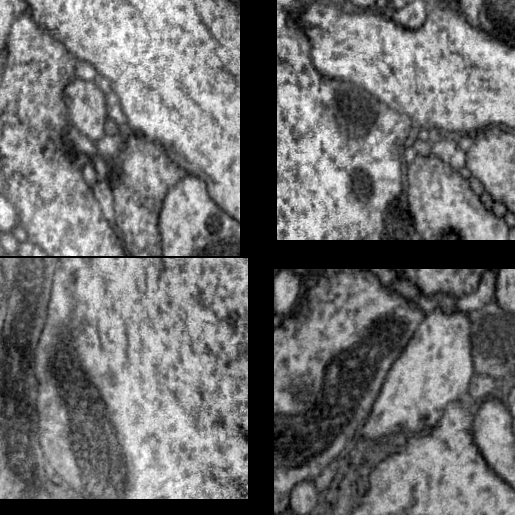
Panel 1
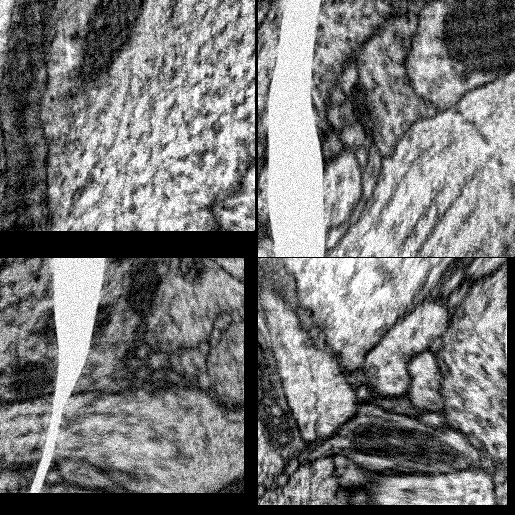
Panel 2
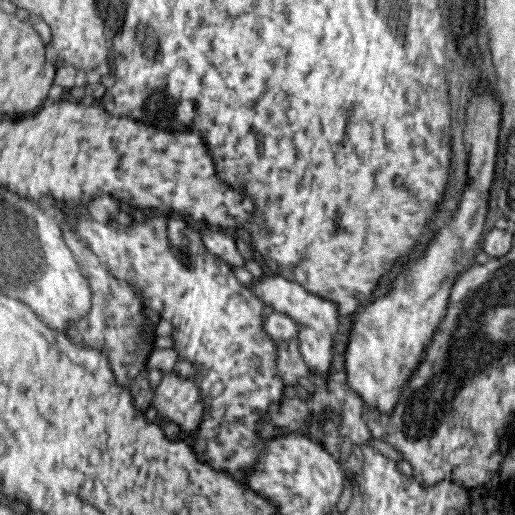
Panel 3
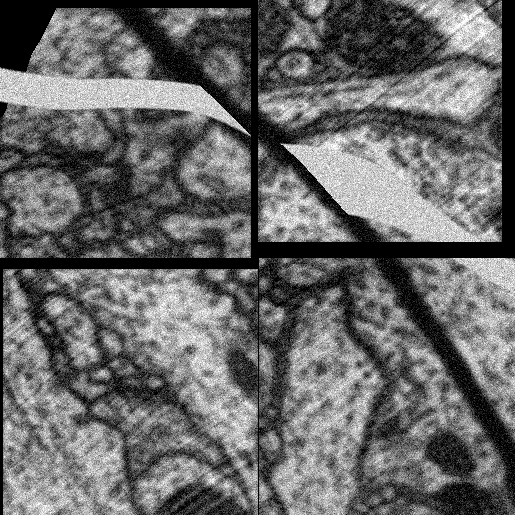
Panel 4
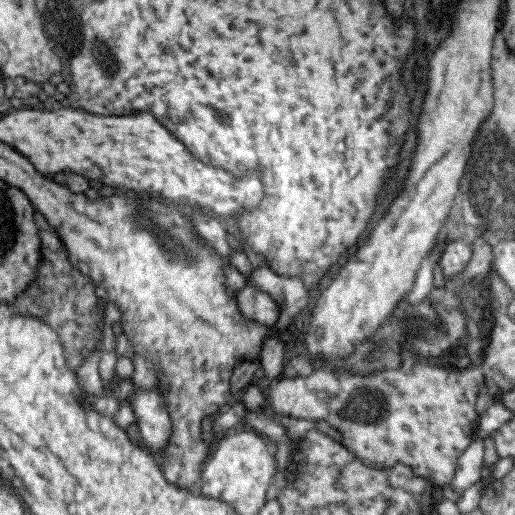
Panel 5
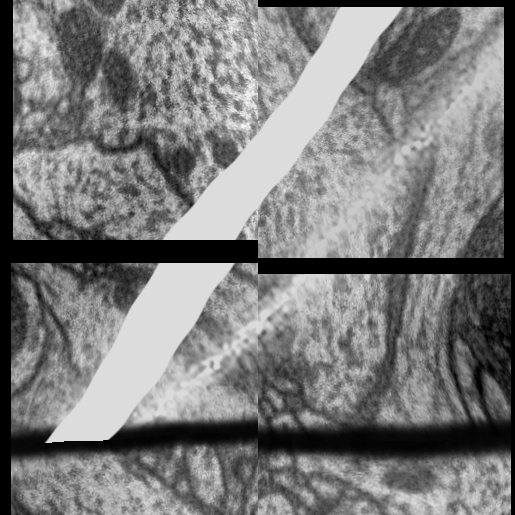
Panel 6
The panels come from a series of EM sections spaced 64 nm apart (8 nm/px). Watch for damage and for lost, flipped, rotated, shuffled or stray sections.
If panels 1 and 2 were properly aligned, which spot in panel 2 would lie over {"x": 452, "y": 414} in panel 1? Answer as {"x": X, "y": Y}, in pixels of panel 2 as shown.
{"x": 346, "y": 372}

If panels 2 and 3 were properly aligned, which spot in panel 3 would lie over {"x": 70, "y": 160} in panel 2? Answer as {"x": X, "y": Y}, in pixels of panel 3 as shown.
{"x": 425, "y": 153}

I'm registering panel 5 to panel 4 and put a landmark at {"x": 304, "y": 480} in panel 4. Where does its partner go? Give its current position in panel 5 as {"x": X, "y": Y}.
{"x": 57, "y": 149}

